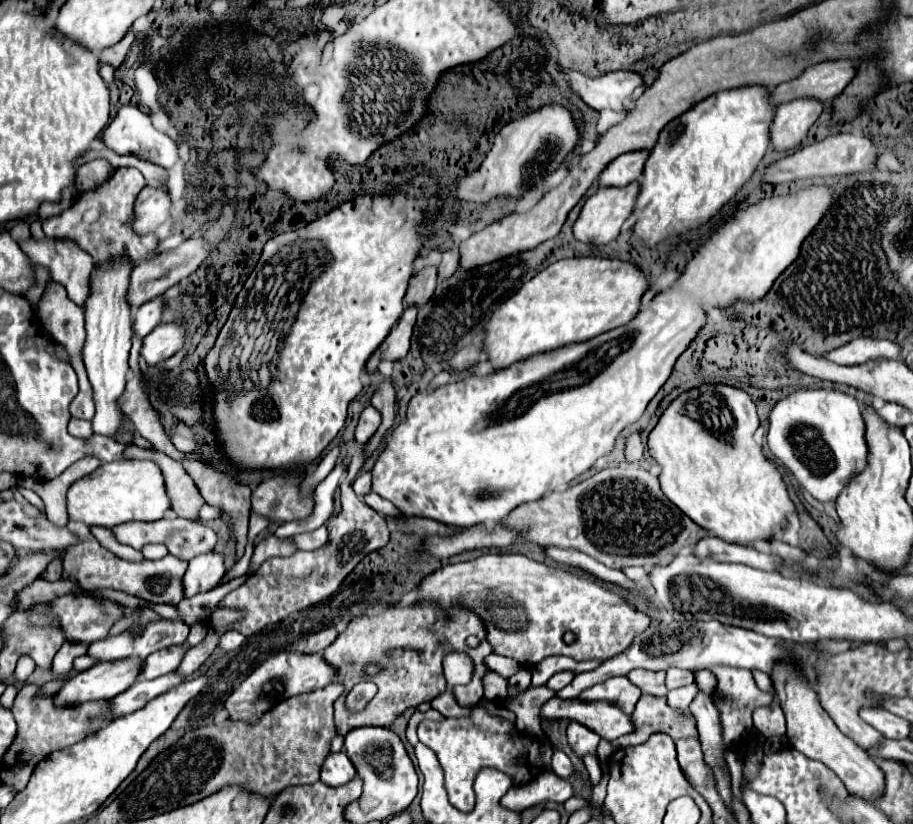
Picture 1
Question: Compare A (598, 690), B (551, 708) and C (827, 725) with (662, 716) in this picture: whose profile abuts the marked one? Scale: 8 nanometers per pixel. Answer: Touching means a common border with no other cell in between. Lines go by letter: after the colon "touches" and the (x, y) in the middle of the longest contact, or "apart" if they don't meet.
A: touches (635, 703)
B: touches (628, 732)
C: apart

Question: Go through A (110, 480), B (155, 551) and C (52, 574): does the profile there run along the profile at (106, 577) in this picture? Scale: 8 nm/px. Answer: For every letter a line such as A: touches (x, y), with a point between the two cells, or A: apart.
A: touches (80, 522)
B: touches (156, 558)
C: touches (62, 567)

